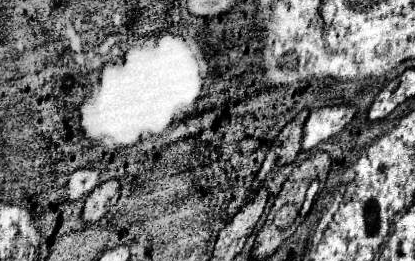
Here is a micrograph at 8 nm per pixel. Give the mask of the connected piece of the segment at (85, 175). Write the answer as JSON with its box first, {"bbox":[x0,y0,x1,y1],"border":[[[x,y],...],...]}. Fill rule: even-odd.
{"bbox":[65,169,101,199],"border":[[[75,169],[71,173],[71,179],[69,179],[69,185],[67,185],[67,193],[65,193],[65,199],[83,199],[87,197],[97,185],[101,183],[101,175],[99,175],[99,169]]]}

